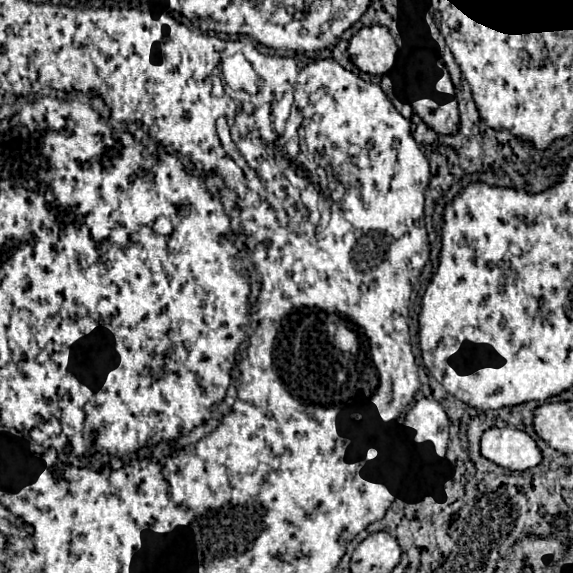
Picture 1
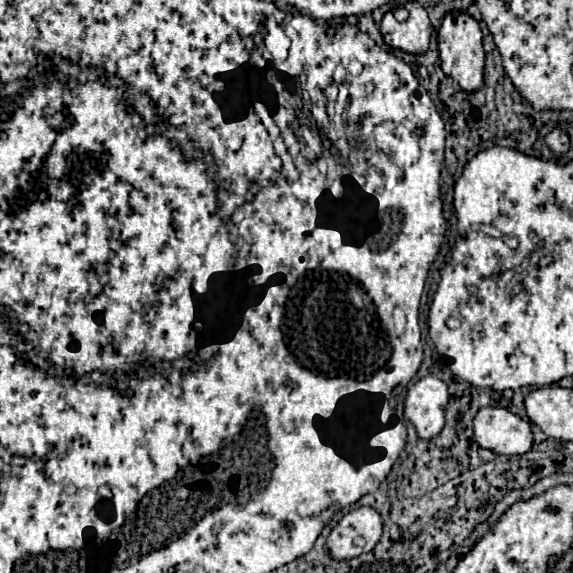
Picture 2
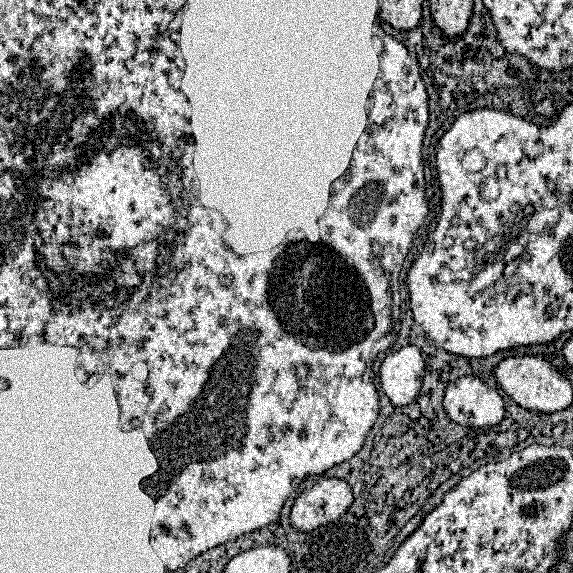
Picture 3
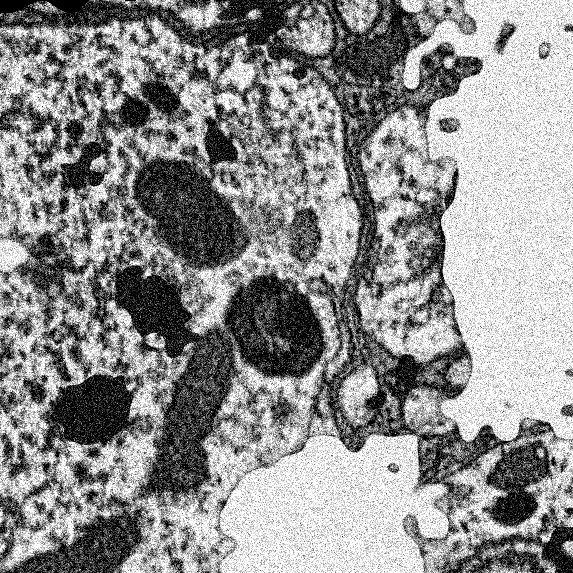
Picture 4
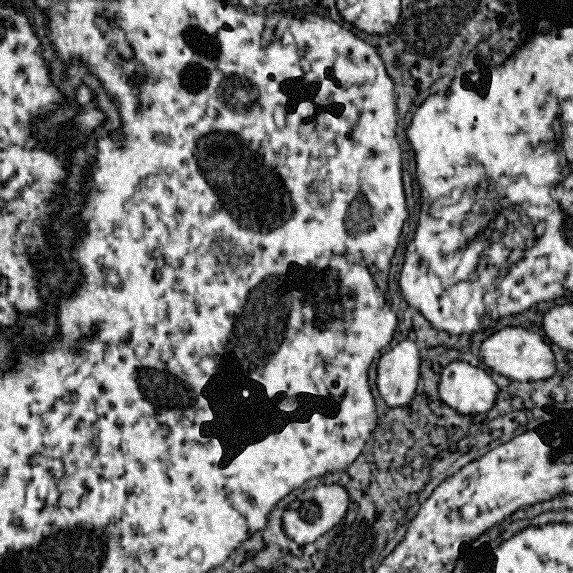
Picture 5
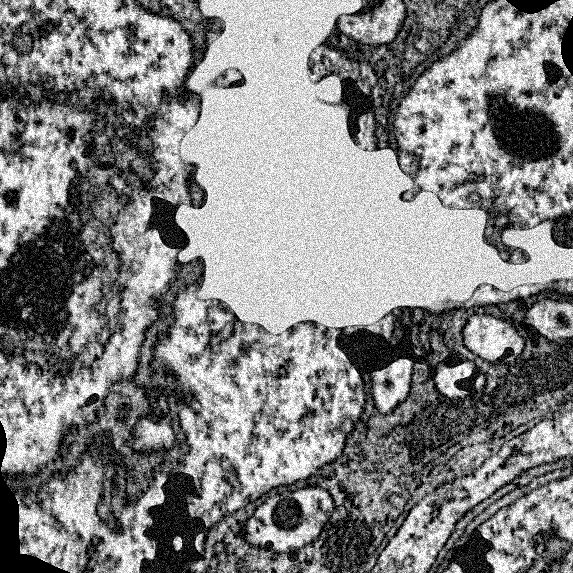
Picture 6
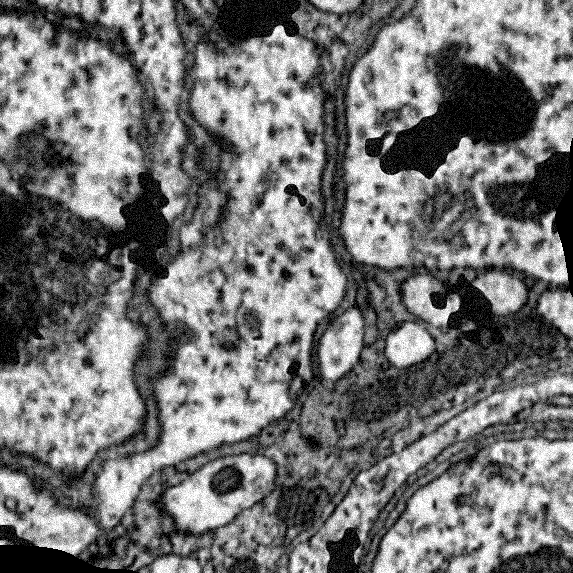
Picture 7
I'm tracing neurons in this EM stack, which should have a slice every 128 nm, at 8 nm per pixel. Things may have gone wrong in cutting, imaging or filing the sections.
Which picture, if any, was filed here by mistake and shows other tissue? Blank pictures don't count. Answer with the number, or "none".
none

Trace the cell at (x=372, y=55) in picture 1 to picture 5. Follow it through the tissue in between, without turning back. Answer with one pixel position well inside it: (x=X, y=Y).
(x=378, y=13)

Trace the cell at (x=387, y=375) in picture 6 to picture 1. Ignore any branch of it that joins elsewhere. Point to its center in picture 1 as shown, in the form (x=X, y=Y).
(x=426, y=425)

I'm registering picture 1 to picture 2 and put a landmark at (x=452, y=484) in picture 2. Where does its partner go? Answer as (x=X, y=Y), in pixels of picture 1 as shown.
(x=458, y=505)

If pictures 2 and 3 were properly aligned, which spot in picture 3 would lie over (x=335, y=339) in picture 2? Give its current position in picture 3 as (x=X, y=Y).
(x=315, y=306)

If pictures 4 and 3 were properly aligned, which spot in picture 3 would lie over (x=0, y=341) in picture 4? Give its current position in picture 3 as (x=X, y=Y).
(x=50, y=271)

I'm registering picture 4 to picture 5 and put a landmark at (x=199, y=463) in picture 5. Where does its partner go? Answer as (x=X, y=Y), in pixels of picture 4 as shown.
(x=161, y=497)

